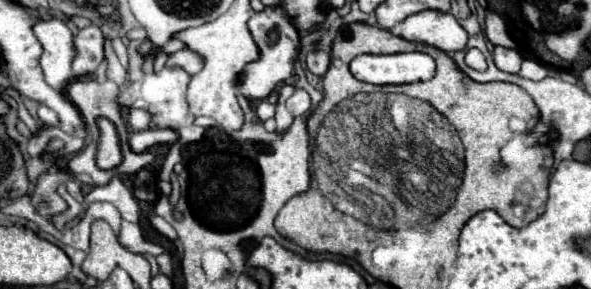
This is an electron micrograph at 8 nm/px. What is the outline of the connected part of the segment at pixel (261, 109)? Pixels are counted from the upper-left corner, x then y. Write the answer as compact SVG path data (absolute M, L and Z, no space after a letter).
M262 102L262 104L256 104L256 120L258 122L264 122L268 118L274 116L274 104L268 104L268 102Z

